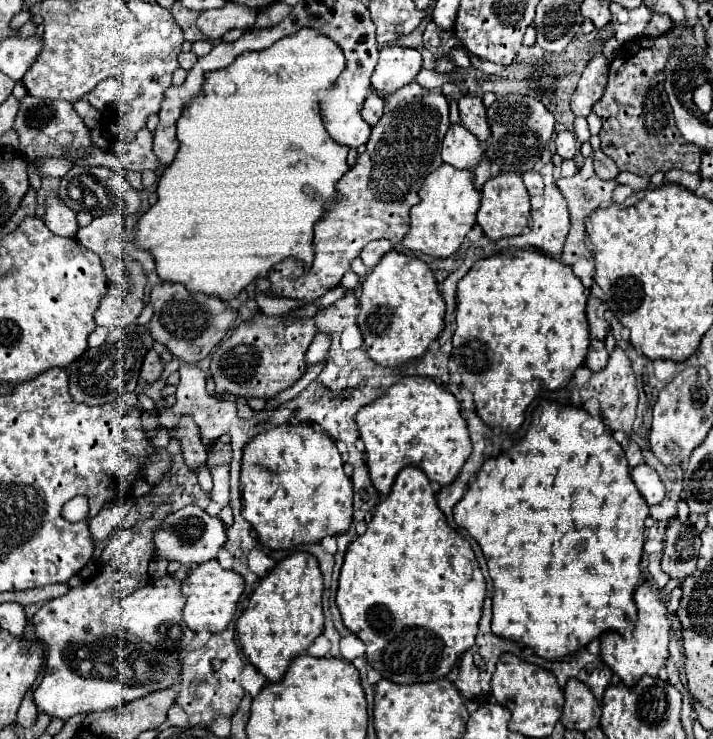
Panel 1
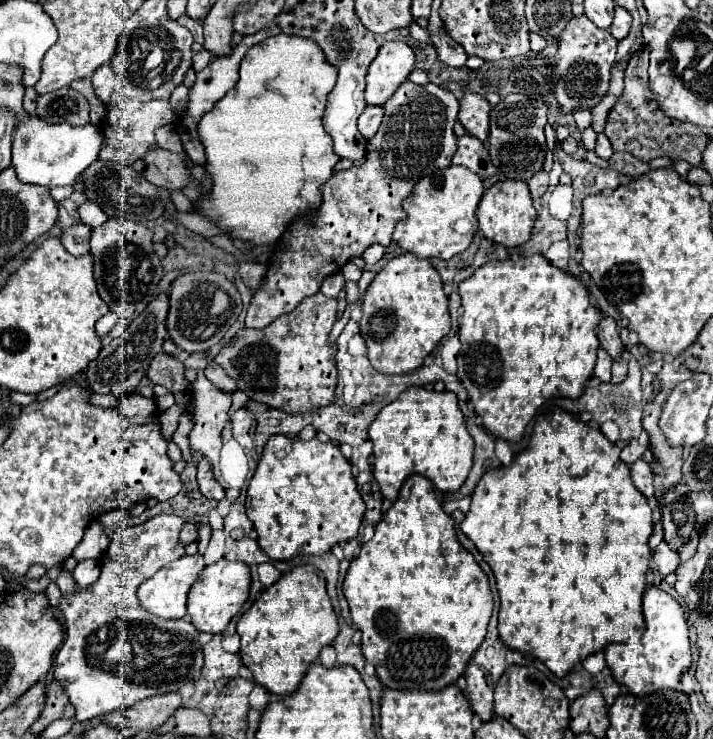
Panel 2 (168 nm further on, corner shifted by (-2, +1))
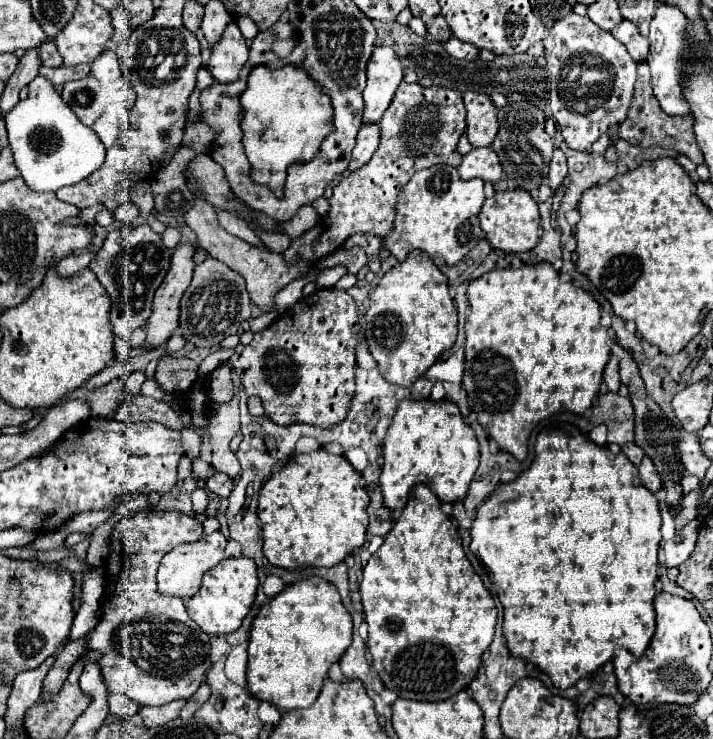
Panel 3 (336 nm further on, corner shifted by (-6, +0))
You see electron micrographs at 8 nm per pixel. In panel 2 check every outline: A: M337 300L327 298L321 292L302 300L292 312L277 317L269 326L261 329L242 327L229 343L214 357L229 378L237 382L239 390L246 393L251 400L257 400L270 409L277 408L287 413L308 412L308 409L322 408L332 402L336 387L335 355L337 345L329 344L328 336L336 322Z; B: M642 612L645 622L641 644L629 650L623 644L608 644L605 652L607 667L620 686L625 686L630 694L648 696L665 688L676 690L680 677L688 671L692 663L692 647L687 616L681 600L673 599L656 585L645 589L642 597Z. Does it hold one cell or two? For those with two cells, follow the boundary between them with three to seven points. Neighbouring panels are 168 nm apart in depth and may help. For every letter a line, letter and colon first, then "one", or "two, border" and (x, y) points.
A: one
B: one

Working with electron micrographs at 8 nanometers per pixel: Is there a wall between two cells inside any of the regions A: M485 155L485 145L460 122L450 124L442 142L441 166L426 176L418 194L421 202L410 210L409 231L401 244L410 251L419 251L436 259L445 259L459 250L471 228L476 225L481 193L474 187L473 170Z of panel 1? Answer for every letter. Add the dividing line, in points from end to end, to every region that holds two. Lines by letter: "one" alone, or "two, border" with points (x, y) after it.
A: two, border (444, 162), (456, 168), (466, 168), (472, 171)

